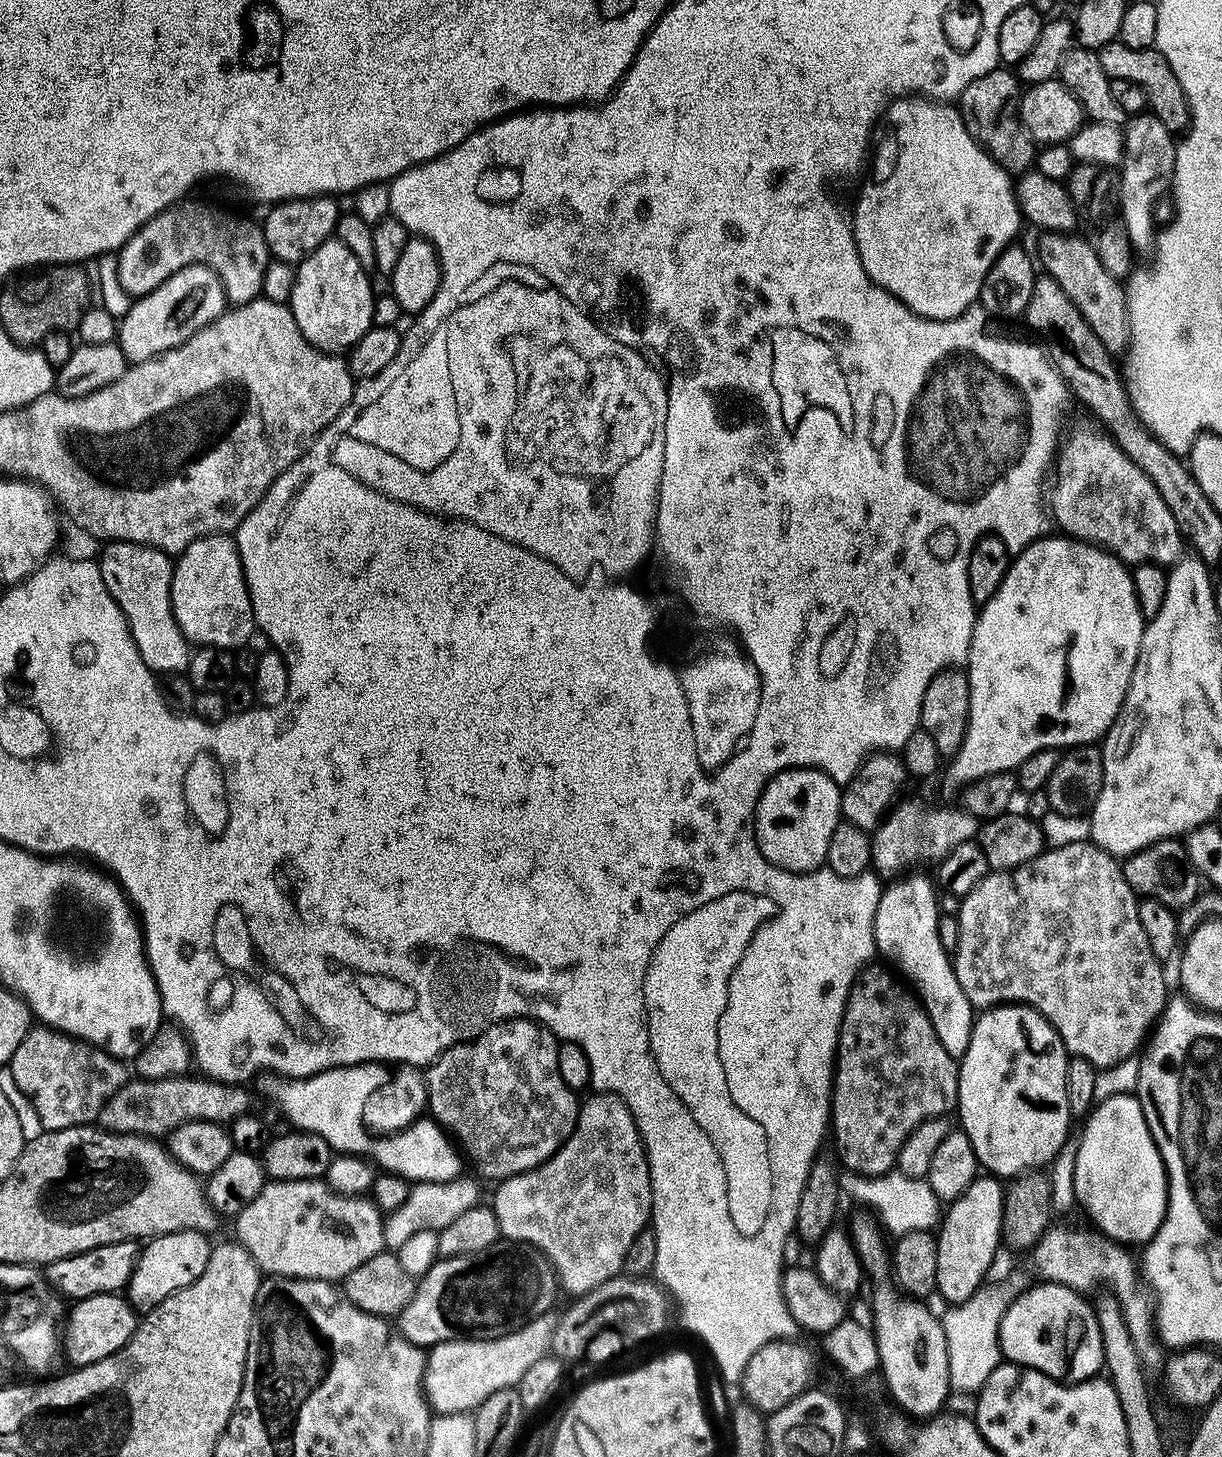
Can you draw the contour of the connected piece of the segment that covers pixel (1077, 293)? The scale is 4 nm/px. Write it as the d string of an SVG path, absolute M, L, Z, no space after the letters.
M1045 232L1039 238L1041 239L1040 256L1038 252L1039 267L1047 275L1052 276L1054 282L1058 282L1058 286L1062 286L1062 290L1066 290L1066 296L1070 298L1070 302L1074 302L1074 306L1078 306L1078 314L1082 314L1082 318L1086 318L1090 330L1094 330L1098 342L1102 342L1102 346L1106 346L1108 352L1113 354L1127 353L1128 343L1132 341L1132 327L1128 313L1128 293L1125 285L1116 280L1114 274L1110 274L1110 270L1106 270L1106 266L1102 266L1102 262L1098 259L1096 253L1095 243L1091 239L1083 240L1080 234L1071 232Z

